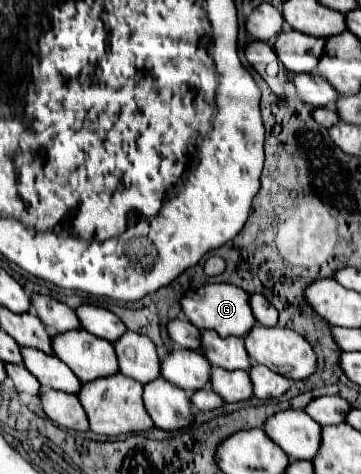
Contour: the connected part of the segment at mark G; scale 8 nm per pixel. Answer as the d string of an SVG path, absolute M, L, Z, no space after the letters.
M207 284L201 288L189 290L179 300L179 304L191 324L199 328L213 328L219 336L245 336L255 324L255 318L247 304L247 292L231 284Z

